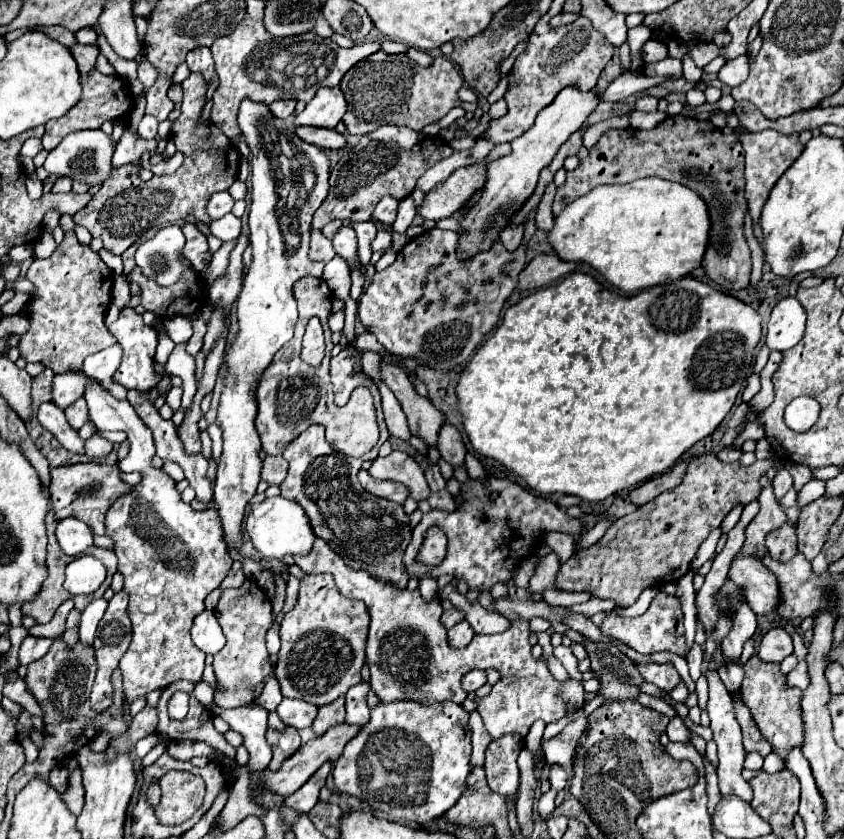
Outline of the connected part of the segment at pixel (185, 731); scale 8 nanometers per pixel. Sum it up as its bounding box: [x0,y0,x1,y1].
[156,681,236,759]

